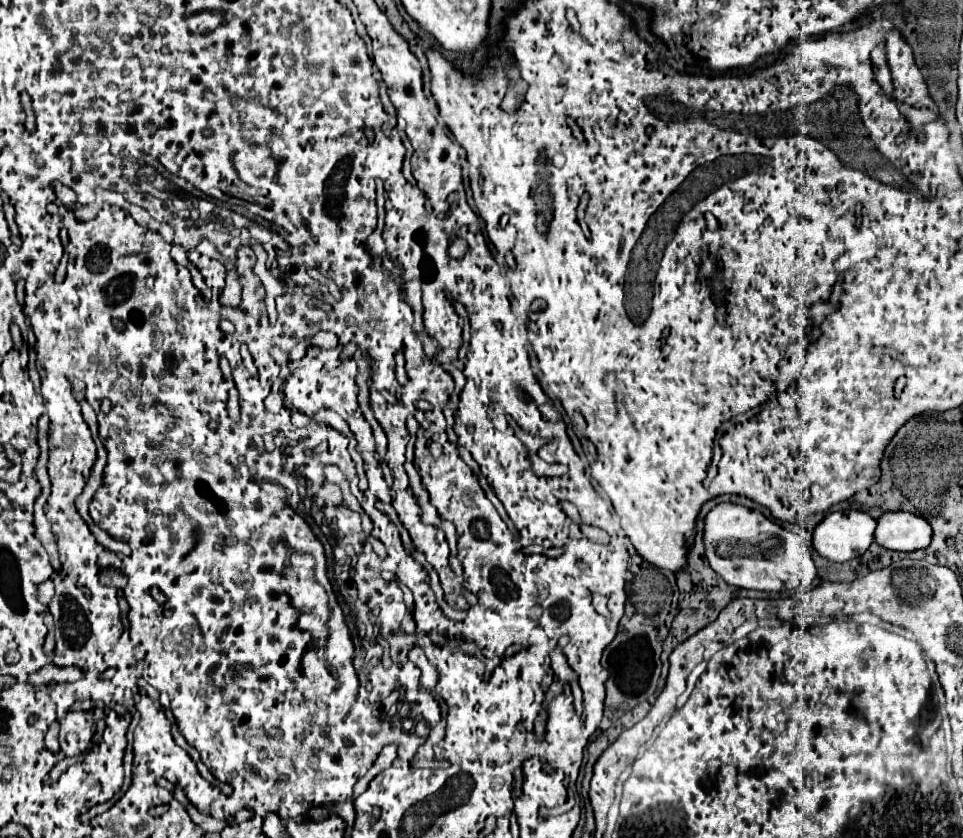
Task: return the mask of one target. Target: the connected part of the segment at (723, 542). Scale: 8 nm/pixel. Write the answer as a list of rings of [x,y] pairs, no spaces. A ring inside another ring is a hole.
[[[720,503],[704,517],[704,549],[710,567],[728,583],[760,591],[806,591],[812,587],[816,567],[804,539],[778,525],[758,509],[738,503]]]

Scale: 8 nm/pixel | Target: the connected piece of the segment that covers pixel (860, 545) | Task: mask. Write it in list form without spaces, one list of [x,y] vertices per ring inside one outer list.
[[[856,509],[828,513],[814,529],[812,547],[830,561],[850,561],[874,541],[876,521]]]

